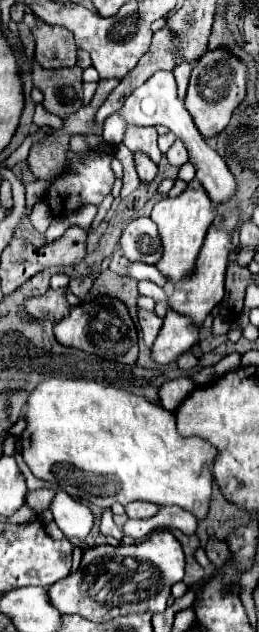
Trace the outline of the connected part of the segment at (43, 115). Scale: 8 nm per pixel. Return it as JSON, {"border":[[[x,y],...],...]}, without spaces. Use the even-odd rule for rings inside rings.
{"border":[[[37,104],[35,113],[33,116],[33,122],[38,126],[42,127],[48,125],[54,129],[61,129],[64,126],[64,121],[43,108],[43,104]]]}

